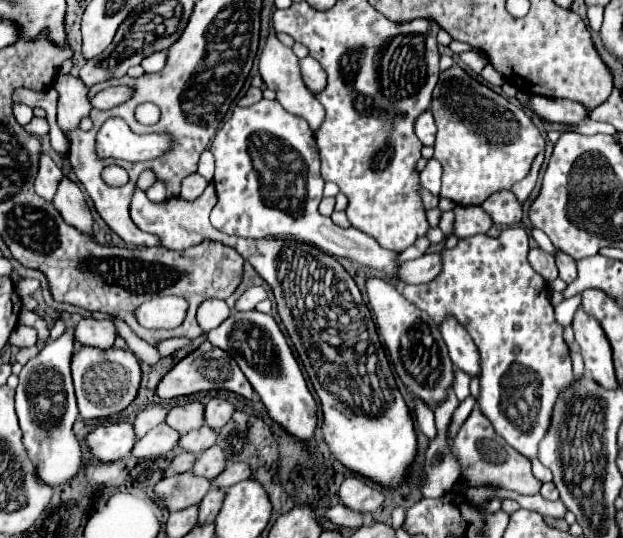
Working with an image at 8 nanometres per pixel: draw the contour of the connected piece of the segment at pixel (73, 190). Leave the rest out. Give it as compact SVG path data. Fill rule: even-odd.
M69 177L61 179L55 199L53 199L53 205L59 209L65 223L71 223L73 227L83 231L85 235L93 237L93 231L91 231L93 217L91 217L87 203L85 203L85 195Z

